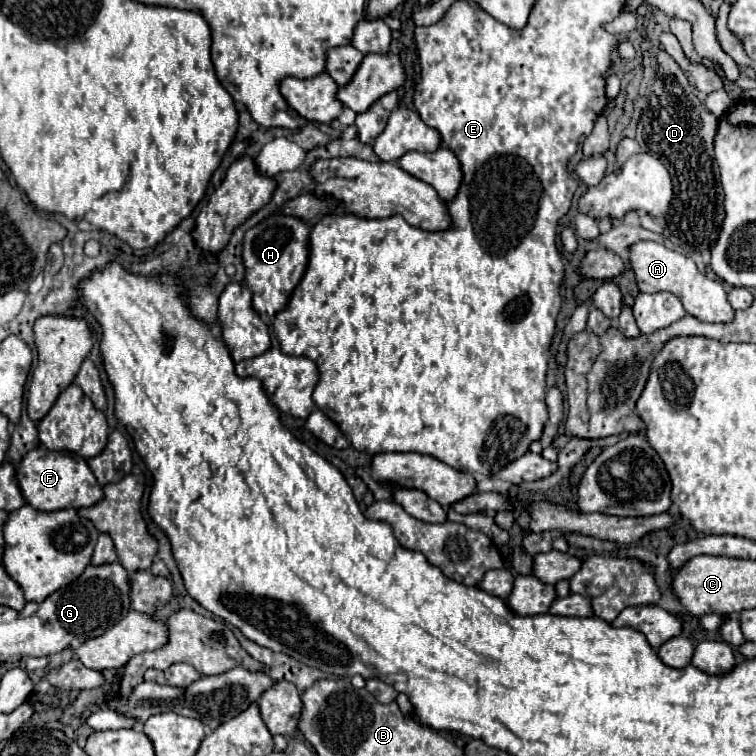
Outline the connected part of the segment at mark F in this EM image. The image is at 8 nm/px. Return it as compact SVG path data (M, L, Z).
M43 445L29 451L17 469L19 487L25 501L37 511L59 511L59 509L81 509L91 507L103 499L103 487L95 479L87 461L81 455L67 451L51 451Z

